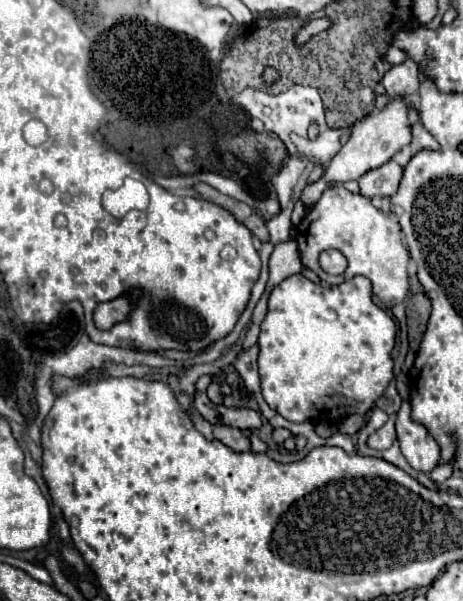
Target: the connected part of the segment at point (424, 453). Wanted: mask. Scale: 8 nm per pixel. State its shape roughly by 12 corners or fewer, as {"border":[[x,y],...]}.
{"border":[[410,402],[396,418],[400,450],[424,474],[436,468],[440,448],[410,418]]}

